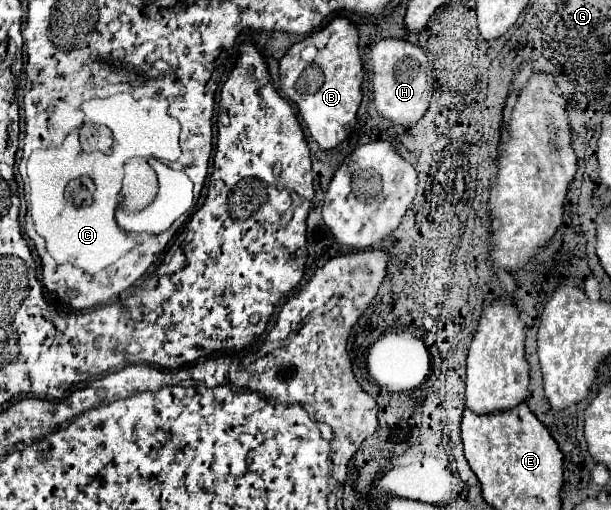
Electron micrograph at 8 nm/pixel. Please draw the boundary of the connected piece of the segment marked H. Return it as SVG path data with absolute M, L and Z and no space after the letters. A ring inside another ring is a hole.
M389 37L389 39L381 39L371 49L371 59L373 59L373 73L375 73L373 95L379 115L399 125L417 123L429 107L433 95L433 83L435 83L433 75L429 75L431 69L425 53L417 45L405 39Z

